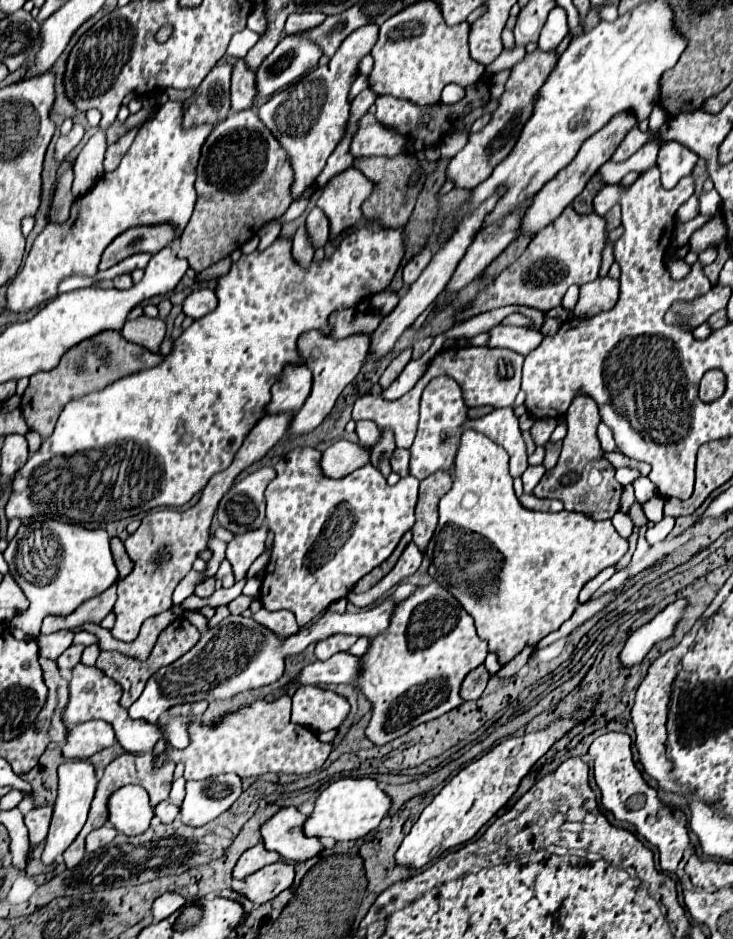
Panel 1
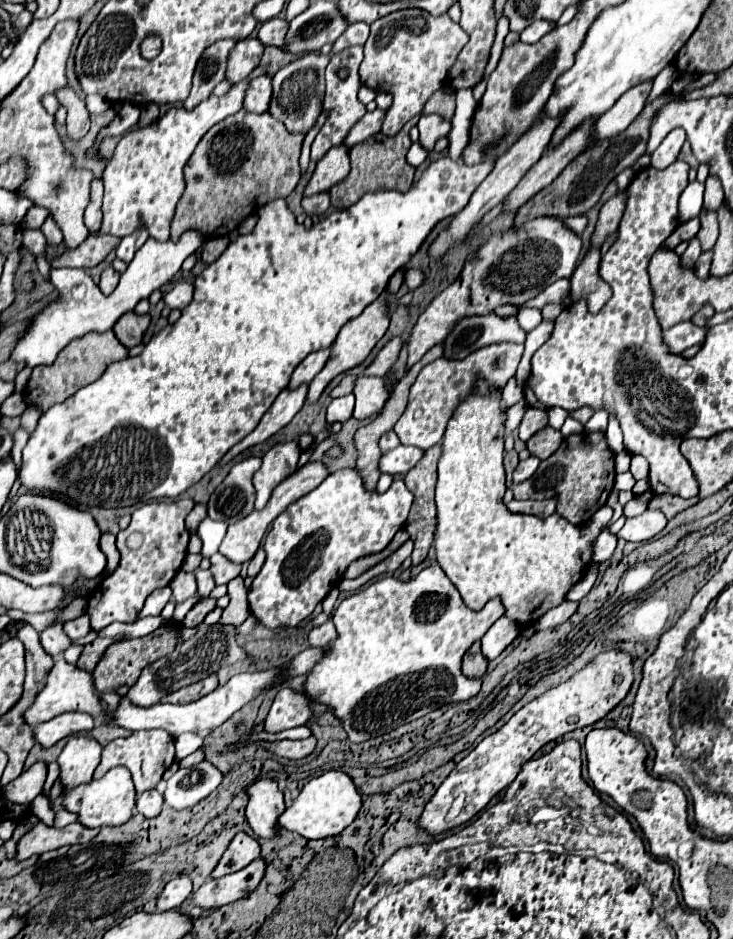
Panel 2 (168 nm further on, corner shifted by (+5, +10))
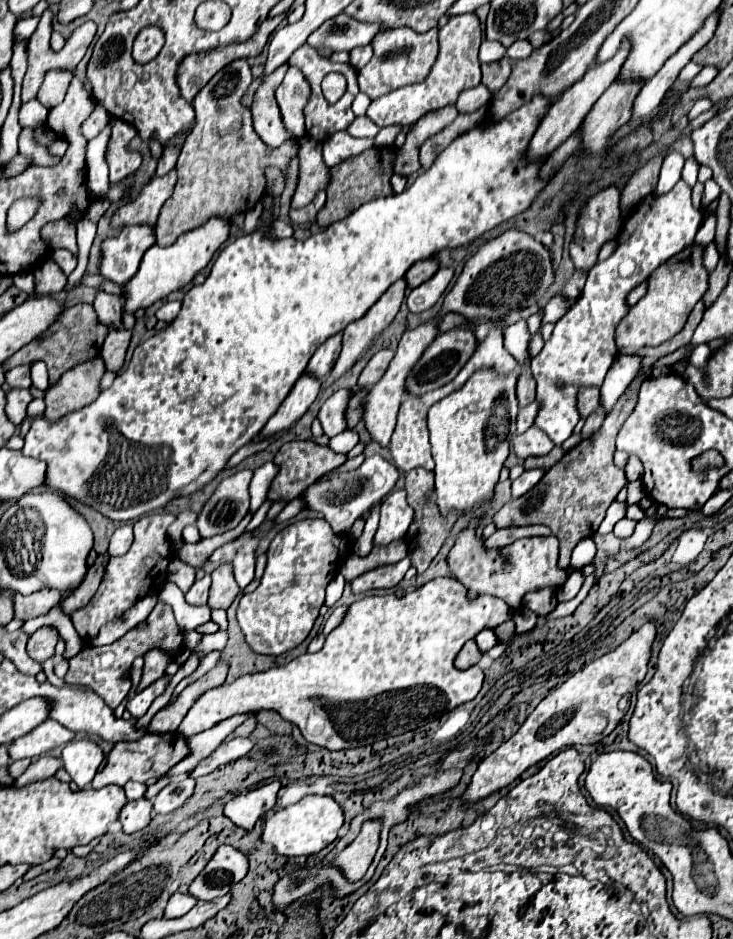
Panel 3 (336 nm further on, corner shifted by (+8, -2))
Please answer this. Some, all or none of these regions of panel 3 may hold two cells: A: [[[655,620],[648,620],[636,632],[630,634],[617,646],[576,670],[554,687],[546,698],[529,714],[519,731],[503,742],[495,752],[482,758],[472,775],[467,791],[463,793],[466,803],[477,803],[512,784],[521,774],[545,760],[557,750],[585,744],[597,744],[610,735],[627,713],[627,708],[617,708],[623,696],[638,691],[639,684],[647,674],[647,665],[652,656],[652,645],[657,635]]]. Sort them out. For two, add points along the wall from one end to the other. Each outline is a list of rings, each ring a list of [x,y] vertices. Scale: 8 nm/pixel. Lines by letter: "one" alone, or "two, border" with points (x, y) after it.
A: one

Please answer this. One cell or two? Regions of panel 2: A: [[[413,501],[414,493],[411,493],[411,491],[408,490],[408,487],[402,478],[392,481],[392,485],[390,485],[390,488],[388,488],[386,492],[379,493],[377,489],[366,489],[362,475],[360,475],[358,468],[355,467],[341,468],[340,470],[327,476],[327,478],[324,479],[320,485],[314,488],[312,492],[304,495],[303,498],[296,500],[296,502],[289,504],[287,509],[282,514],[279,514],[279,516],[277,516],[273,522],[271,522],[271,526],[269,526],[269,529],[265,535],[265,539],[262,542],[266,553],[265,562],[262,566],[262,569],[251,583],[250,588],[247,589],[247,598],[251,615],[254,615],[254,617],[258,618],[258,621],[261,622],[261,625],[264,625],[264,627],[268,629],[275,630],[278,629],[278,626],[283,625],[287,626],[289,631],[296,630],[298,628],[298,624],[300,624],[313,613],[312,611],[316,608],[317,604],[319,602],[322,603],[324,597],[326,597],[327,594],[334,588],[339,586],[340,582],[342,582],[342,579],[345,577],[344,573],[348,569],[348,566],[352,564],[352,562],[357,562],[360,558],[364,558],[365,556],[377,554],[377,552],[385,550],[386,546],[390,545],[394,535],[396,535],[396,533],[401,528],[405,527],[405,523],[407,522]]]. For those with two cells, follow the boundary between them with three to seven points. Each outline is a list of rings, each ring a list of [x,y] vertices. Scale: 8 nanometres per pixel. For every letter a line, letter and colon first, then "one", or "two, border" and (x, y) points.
A: one

